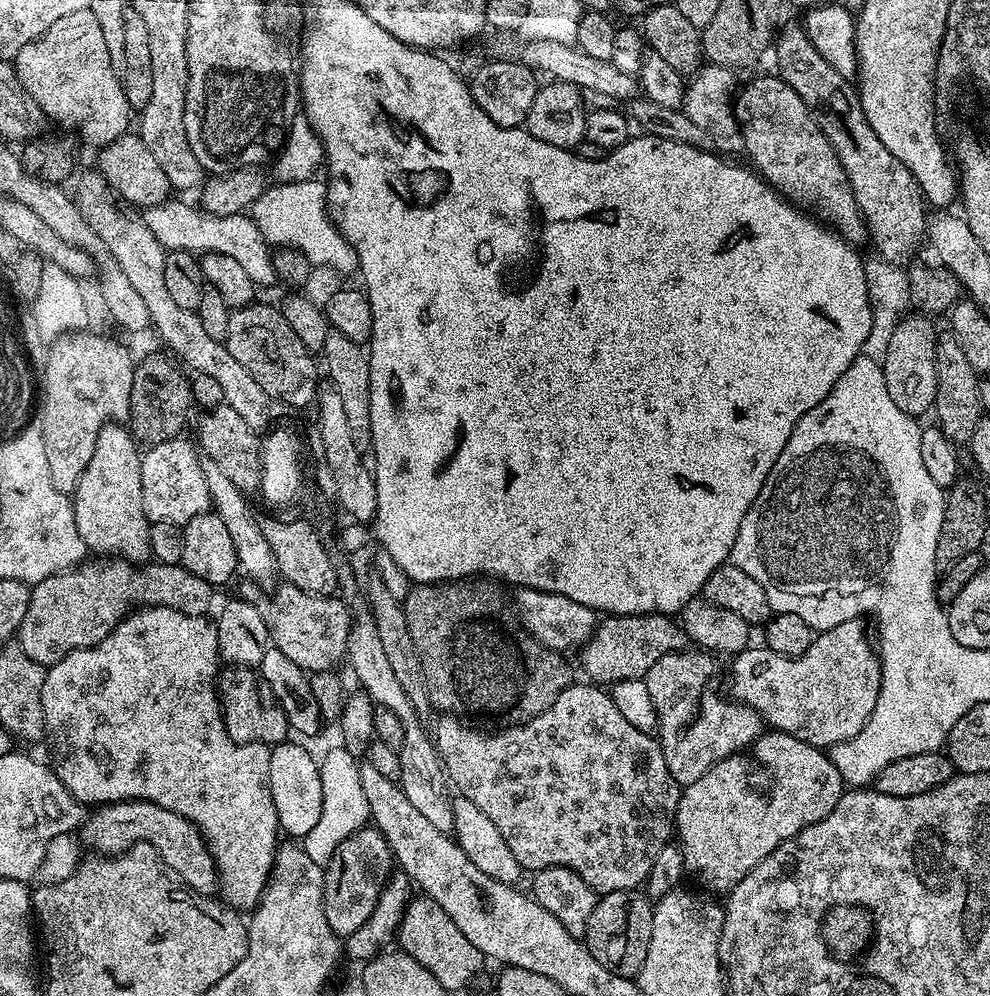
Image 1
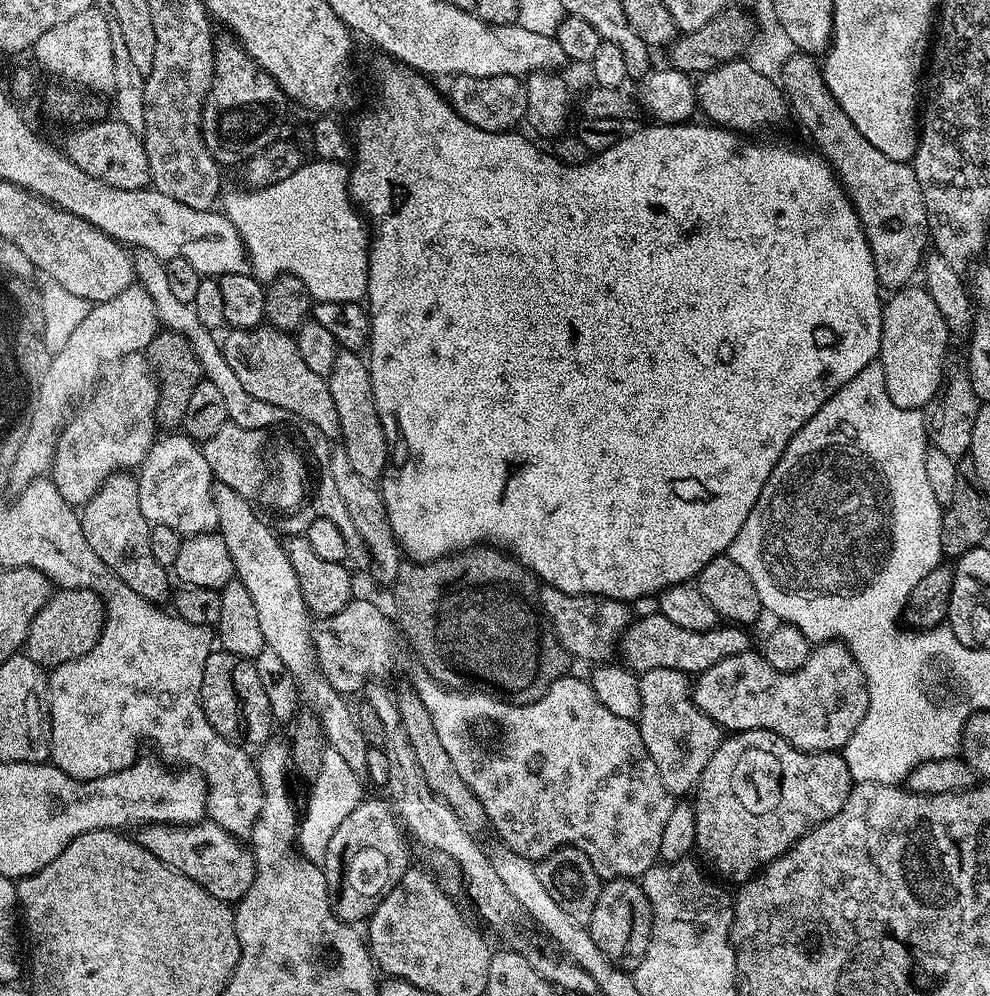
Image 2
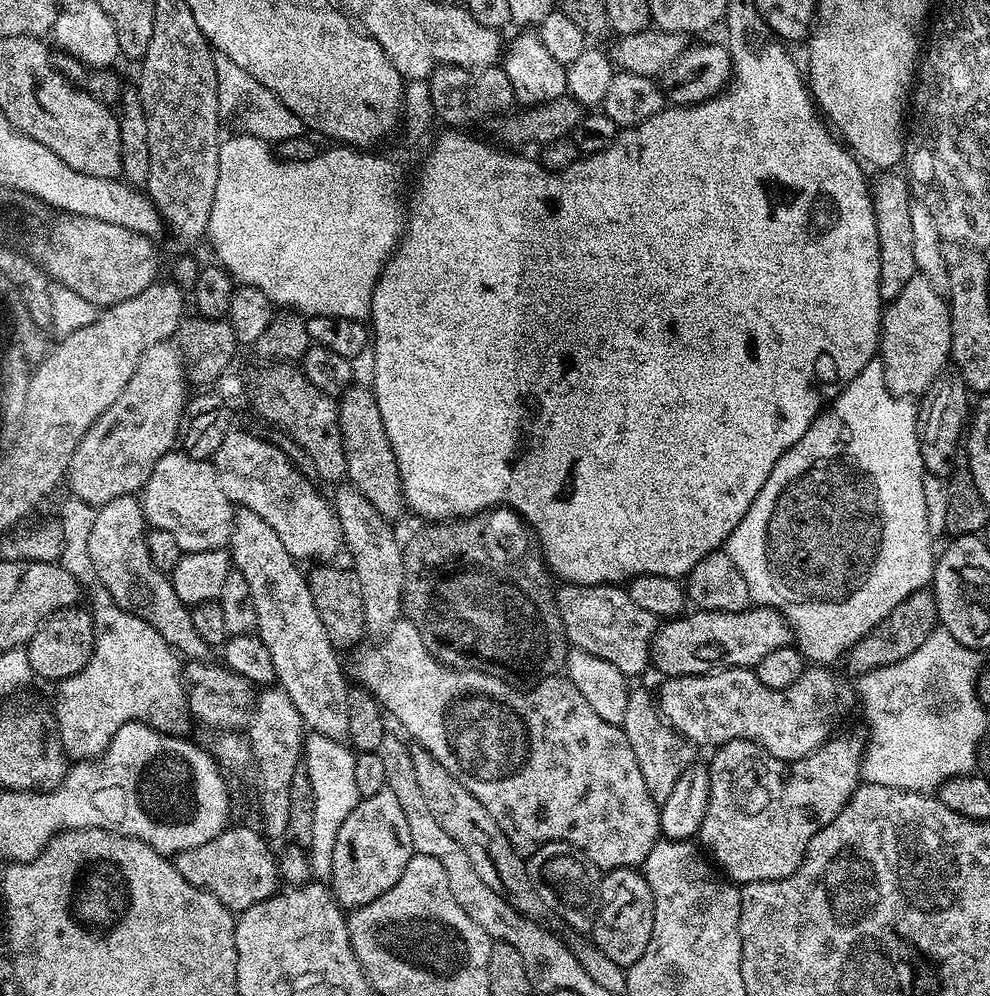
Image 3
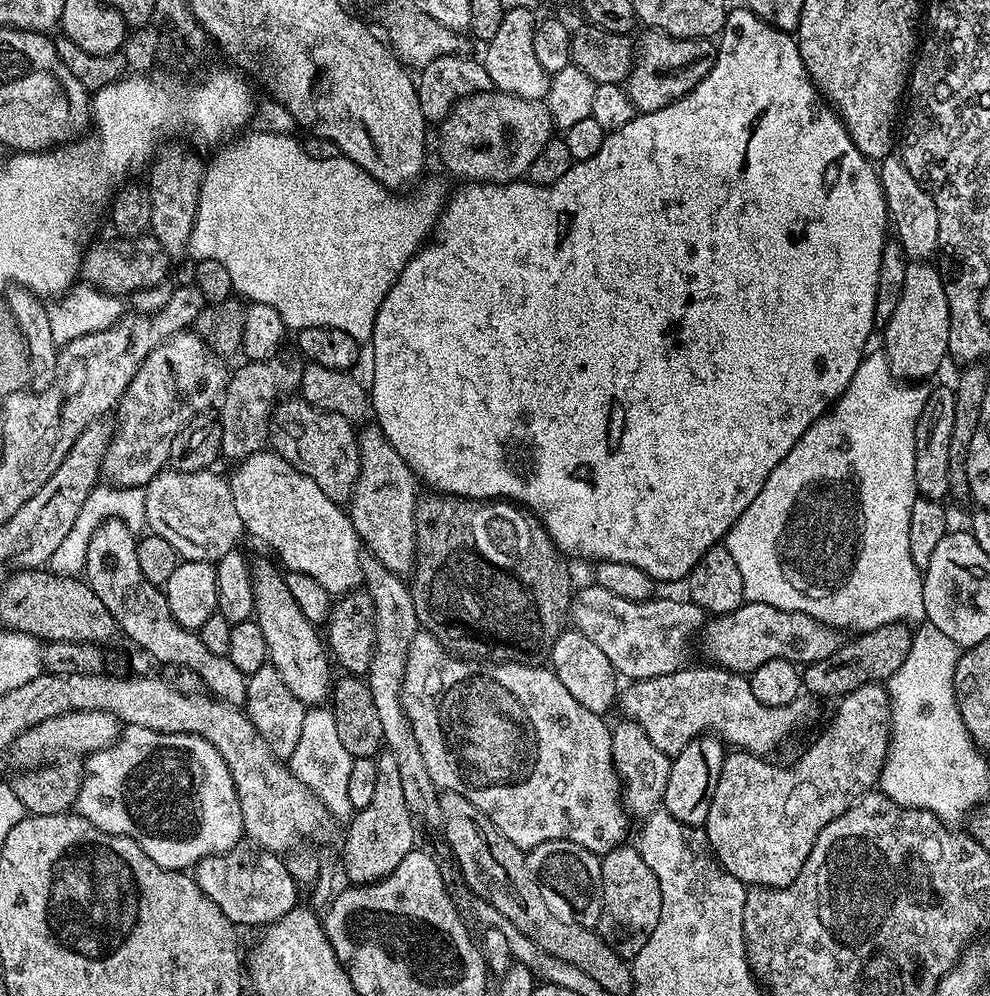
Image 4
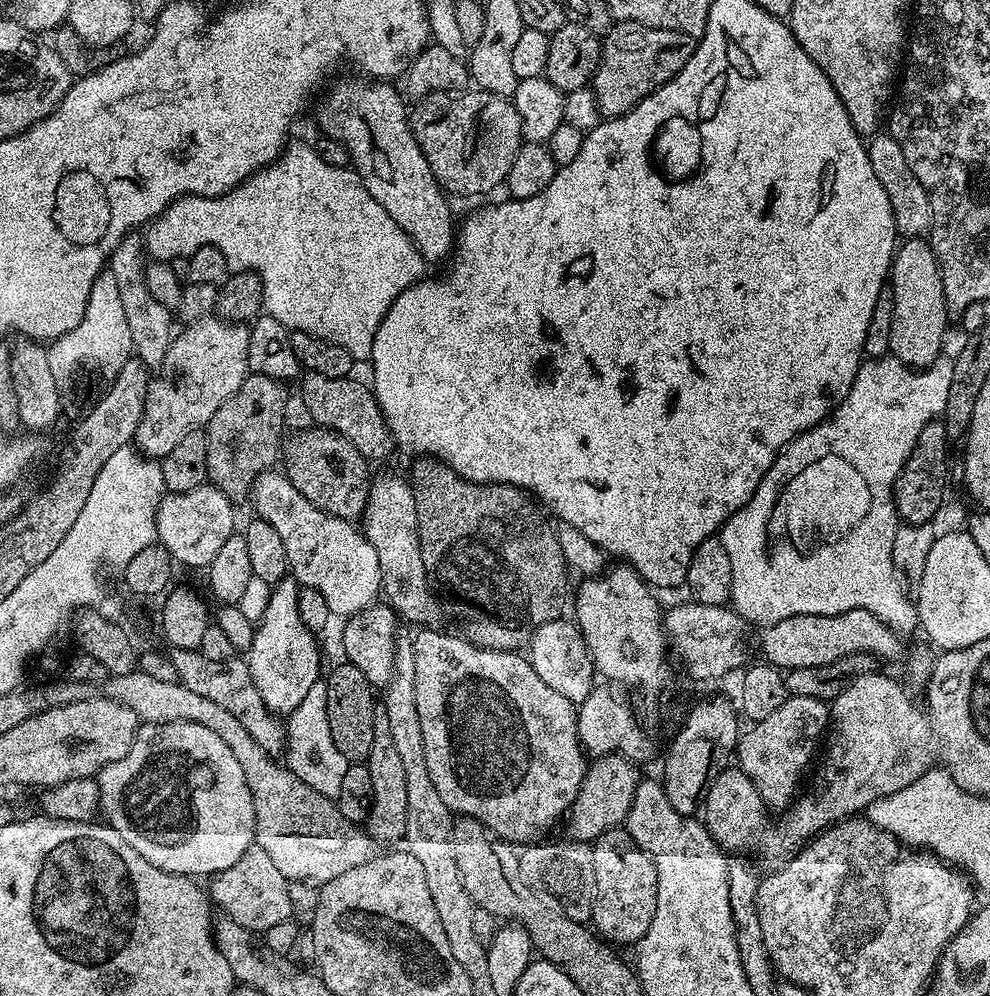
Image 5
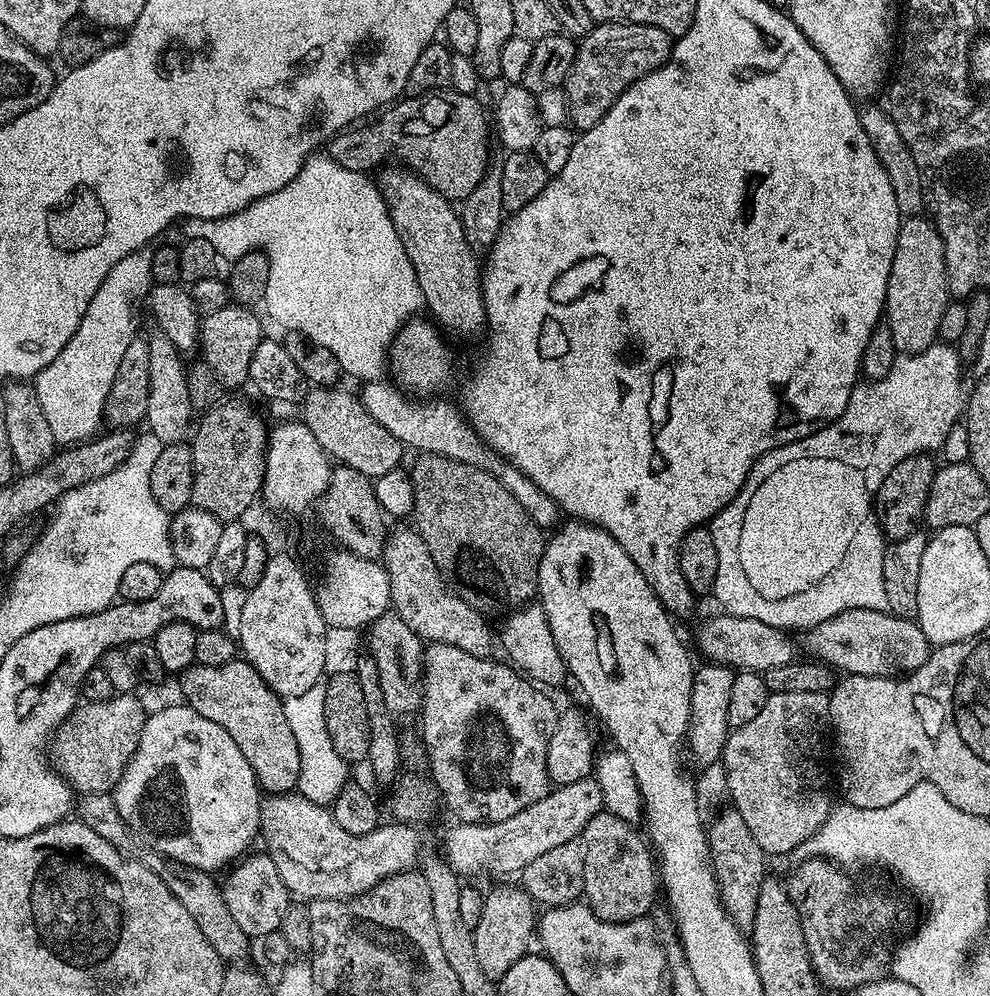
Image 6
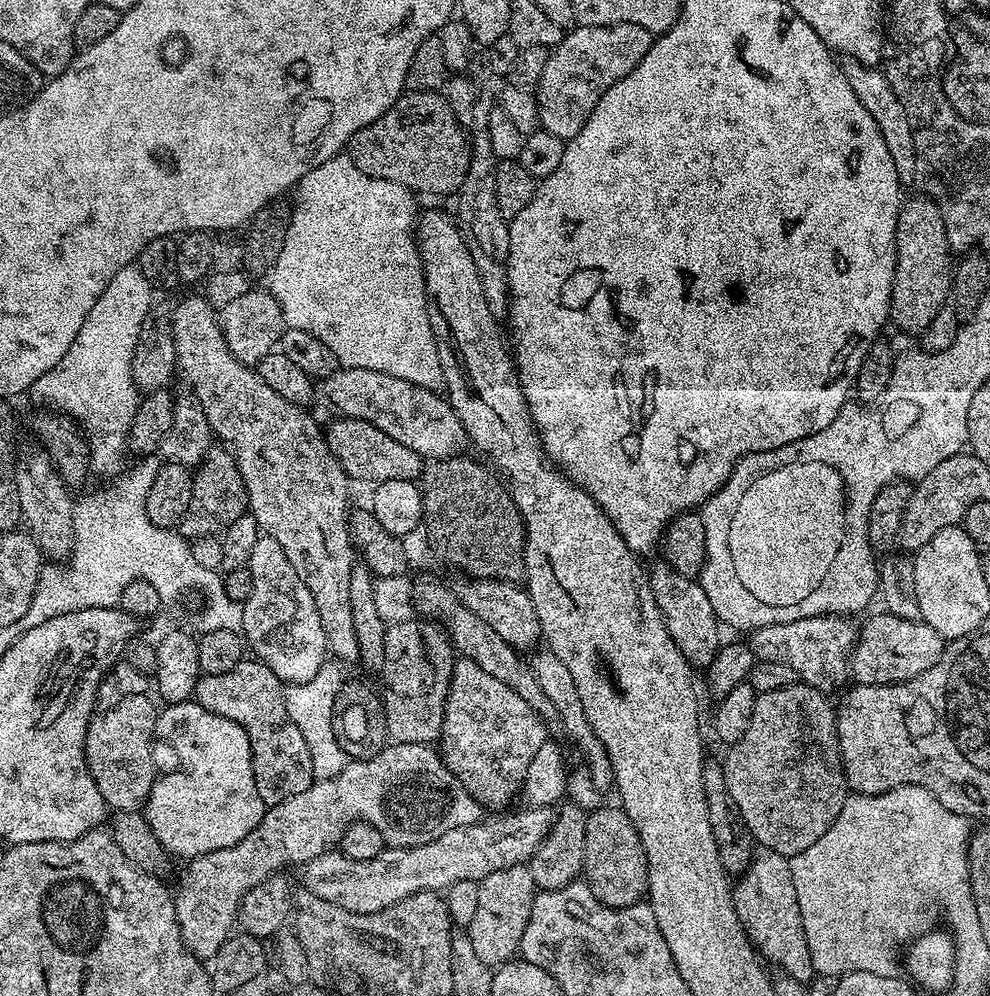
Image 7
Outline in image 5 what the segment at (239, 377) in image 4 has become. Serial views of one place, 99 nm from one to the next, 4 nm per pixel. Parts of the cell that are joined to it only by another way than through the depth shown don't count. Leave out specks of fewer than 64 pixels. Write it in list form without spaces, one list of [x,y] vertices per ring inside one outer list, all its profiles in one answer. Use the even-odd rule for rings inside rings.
[[[249,373],[236,393],[210,418],[206,425],[206,466],[208,480],[213,488],[226,494],[229,500],[239,502],[251,493],[256,479],[269,471],[282,452],[285,439],[284,411],[288,408],[288,396],[284,393],[285,385],[264,375]]]

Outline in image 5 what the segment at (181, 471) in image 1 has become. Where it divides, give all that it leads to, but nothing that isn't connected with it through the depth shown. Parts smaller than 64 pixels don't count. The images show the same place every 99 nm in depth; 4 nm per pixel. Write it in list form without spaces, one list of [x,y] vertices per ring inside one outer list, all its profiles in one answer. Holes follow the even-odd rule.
[[[205,482],[194,490],[168,492],[156,507],[156,539],[164,545],[177,565],[207,569],[208,563],[218,554],[218,549],[237,531],[233,501],[211,483]]]

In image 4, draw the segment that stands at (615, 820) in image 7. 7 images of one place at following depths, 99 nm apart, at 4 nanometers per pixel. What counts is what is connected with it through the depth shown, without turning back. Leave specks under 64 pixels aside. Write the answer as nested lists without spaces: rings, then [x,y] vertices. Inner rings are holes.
[[[621,846],[603,853],[600,869],[604,887],[600,889],[600,937],[622,957],[631,958],[650,942],[650,934],[654,934],[654,926],[658,926],[658,918],[662,914],[662,886],[658,886],[658,878],[654,878],[654,870],[646,866],[639,847]]]

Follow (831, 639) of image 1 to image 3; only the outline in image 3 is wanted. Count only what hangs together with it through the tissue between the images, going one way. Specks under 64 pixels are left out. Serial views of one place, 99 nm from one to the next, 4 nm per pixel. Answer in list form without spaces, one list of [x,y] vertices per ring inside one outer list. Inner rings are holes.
[[[812,666],[809,667],[802,674],[802,678],[798,678],[798,682],[794,682],[794,686],[786,686],[782,690],[774,690],[770,686],[766,686],[757,678],[755,671],[751,668],[721,668],[715,672],[707,672],[701,676],[673,676],[663,681],[664,685],[661,686],[660,692],[658,691],[658,707],[661,716],[667,720],[673,732],[679,732],[688,740],[692,741],[693,745],[701,746],[700,744],[712,744],[711,746],[719,746],[730,742],[731,740],[753,740],[755,744],[760,744],[770,754],[774,754],[774,758],[779,760],[801,760],[806,758],[814,750],[818,750],[831,740],[833,736],[837,735],[840,723],[847,718],[852,712],[852,707],[857,707],[858,692],[855,687],[852,688],[839,676],[838,673],[832,672],[831,667],[828,666]]]

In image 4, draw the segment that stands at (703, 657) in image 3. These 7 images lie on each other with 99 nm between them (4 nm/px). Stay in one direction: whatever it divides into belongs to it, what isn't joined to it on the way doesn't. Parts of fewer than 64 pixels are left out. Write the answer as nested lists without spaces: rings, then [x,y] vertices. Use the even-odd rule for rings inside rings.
[[[745,602],[738,610],[725,616],[712,616],[705,623],[698,644],[704,647],[713,665],[726,668],[729,672],[750,674],[774,658],[782,658],[797,666],[807,666],[828,659],[844,643],[841,629],[785,608],[775,608],[769,604]]]

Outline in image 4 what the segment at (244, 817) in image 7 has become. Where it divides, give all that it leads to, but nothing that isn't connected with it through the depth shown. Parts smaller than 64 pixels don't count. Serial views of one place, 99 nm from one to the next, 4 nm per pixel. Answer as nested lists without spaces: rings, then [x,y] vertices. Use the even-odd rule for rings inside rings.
[[[130,724],[116,737],[115,744],[92,753],[83,761],[82,767],[85,777],[78,790],[78,798],[74,805],[75,811],[86,817],[98,830],[109,832],[115,836],[125,836],[134,842],[138,842],[140,849],[158,866],[169,868],[172,872],[195,869],[199,860],[222,855],[226,850],[230,850],[236,844],[239,844],[244,836],[242,810],[238,806],[238,794],[234,790],[234,778],[230,778],[230,770],[226,766],[226,762],[222,762],[222,754],[218,754],[218,750],[214,750],[214,746],[210,746],[210,742],[206,742],[200,736],[166,734],[158,730],[146,730],[146,726]]]

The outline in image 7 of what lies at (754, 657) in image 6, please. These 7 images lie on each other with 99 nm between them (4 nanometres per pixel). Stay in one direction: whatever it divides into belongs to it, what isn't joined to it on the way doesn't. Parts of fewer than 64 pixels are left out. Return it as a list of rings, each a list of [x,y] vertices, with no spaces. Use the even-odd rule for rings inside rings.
[[[848,616],[798,618],[798,622],[762,626],[751,633],[746,642],[757,660],[790,666],[799,679],[812,688],[825,694],[839,693],[850,680],[850,661],[858,635],[857,625],[850,621]]]

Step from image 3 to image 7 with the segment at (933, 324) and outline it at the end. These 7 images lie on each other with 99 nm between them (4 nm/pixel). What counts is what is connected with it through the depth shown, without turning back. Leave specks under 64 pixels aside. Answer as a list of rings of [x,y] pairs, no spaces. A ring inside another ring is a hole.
[[[916,194],[913,200],[905,199],[900,205],[896,227],[896,269],[888,307],[891,323],[896,323],[904,332],[924,332],[934,314],[949,303],[953,263],[946,226],[936,203],[923,194]]]

